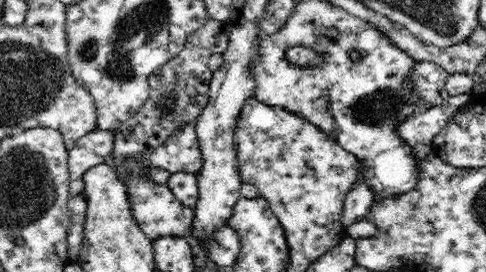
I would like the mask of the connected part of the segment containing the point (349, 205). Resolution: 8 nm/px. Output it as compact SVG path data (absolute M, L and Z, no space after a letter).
M364 174L358 176L358 182L354 188L346 194L340 221L344 228L354 224L358 219L368 215L370 206L373 204L374 193L365 183Z

